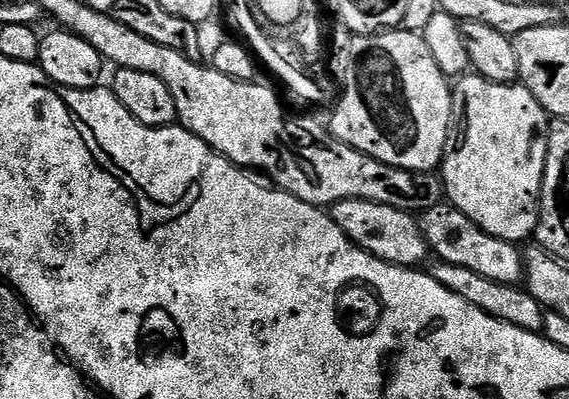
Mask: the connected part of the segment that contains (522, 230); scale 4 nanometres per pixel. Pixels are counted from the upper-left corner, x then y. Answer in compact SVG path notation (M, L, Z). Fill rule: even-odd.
M474 73L464 74L454 80L451 89L451 128L447 134L447 144L443 150L441 164L441 178L446 198L450 206L456 207L469 221L473 221L485 233L503 239L507 243L522 244L522 239L531 239L535 234L535 227L539 223L539 196L543 190L543 174L547 160L547 132L549 130L549 116L547 110L533 97L529 88L515 83L494 83L485 77Z

